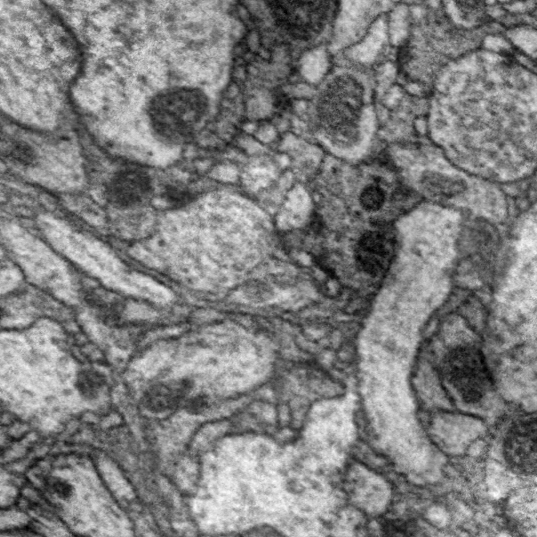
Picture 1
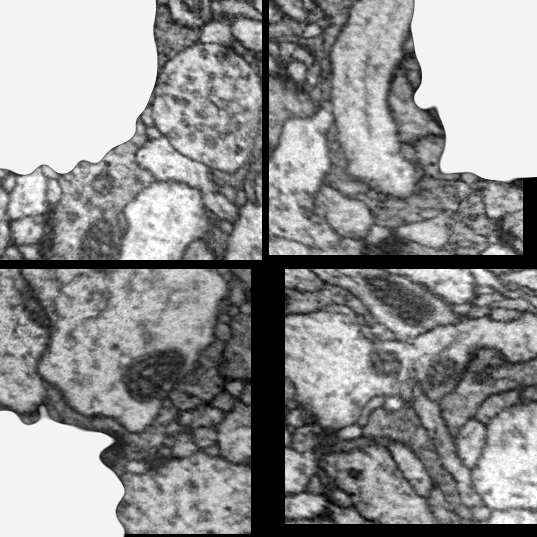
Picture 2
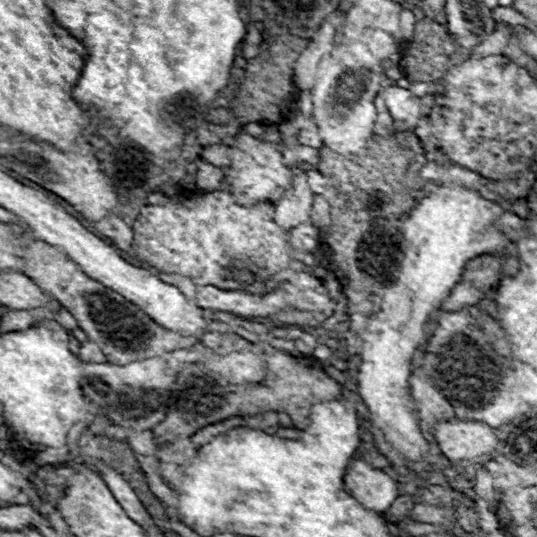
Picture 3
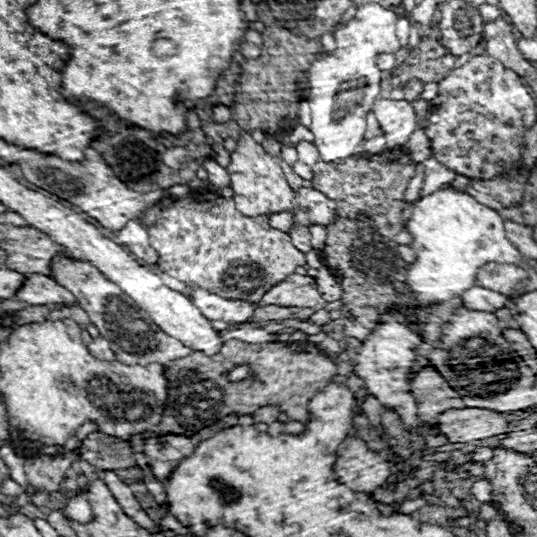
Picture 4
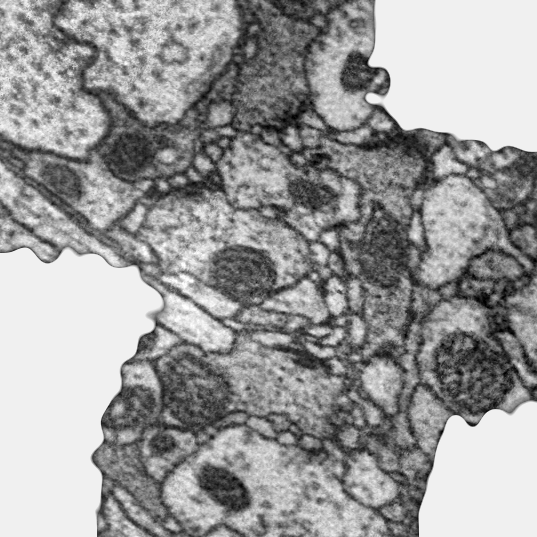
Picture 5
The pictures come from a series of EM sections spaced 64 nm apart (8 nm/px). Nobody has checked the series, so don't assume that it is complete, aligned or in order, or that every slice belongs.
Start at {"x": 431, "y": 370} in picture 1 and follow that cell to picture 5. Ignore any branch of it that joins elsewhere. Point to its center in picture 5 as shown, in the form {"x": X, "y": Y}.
{"x": 429, "y": 418}

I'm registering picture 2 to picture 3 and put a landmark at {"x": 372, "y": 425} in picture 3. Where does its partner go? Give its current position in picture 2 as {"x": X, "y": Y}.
{"x": 343, "y": 149}

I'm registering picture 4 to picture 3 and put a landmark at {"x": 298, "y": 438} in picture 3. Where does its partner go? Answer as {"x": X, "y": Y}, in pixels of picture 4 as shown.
{"x": 290, "y": 430}

